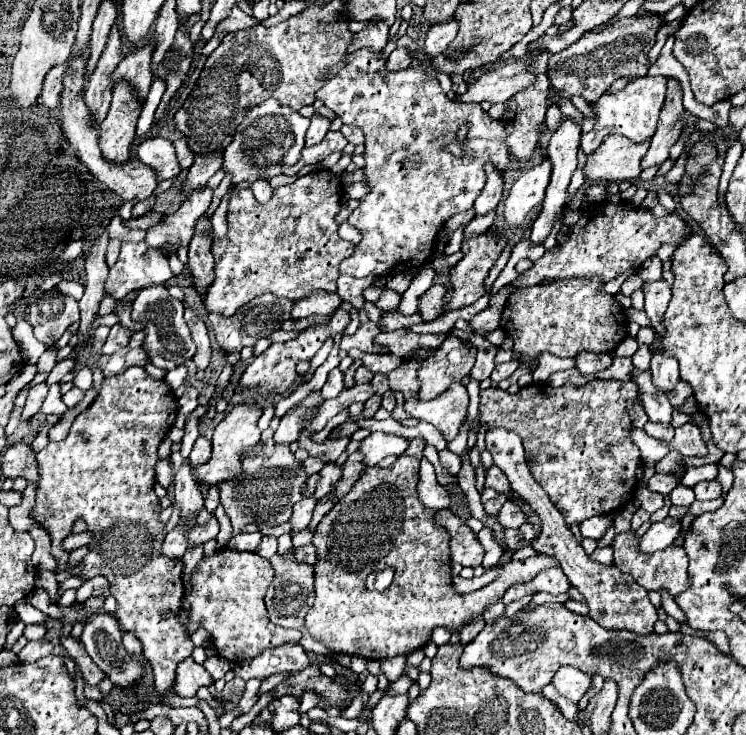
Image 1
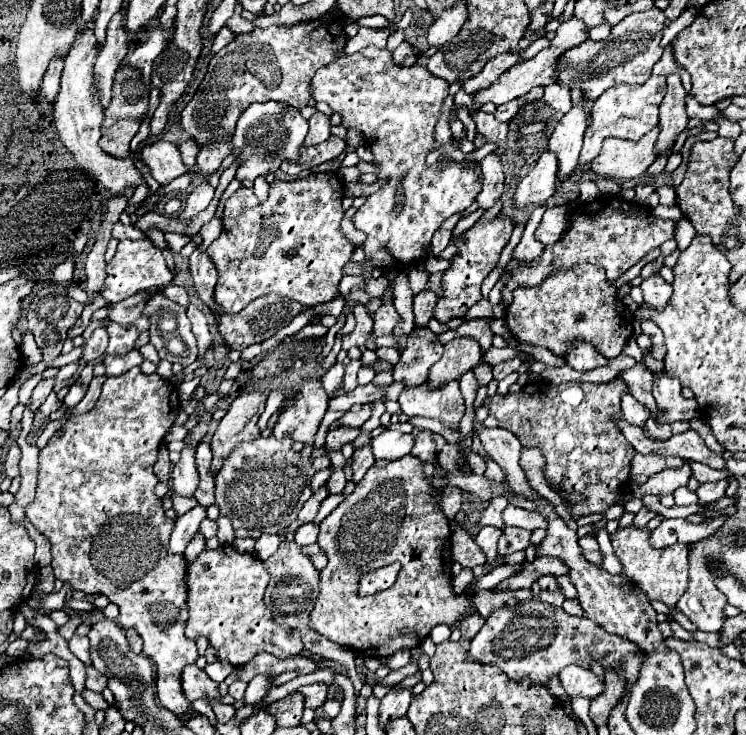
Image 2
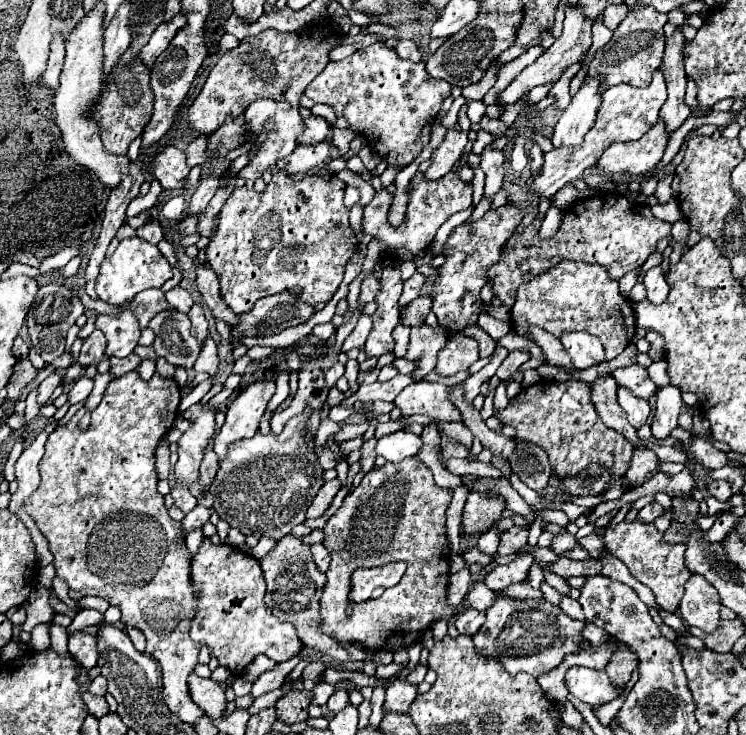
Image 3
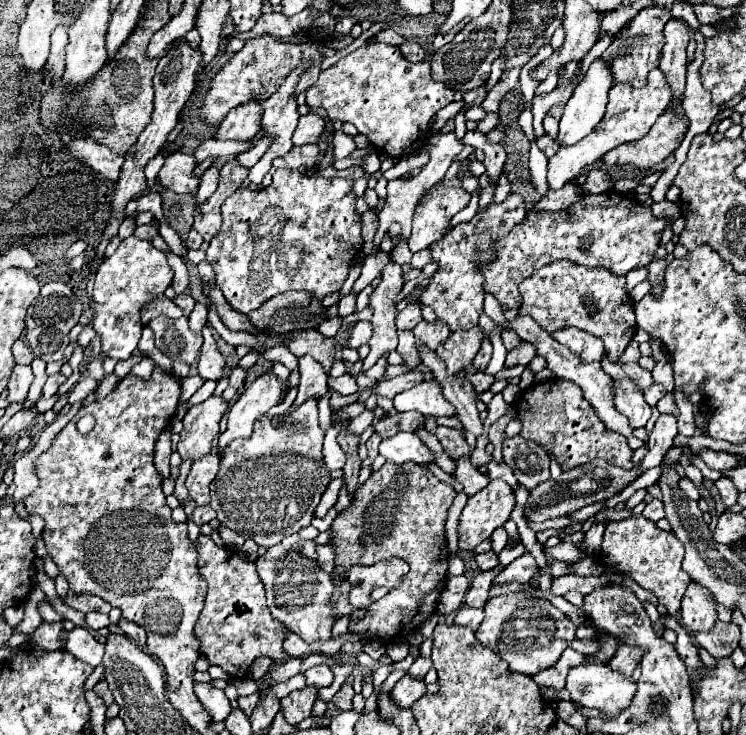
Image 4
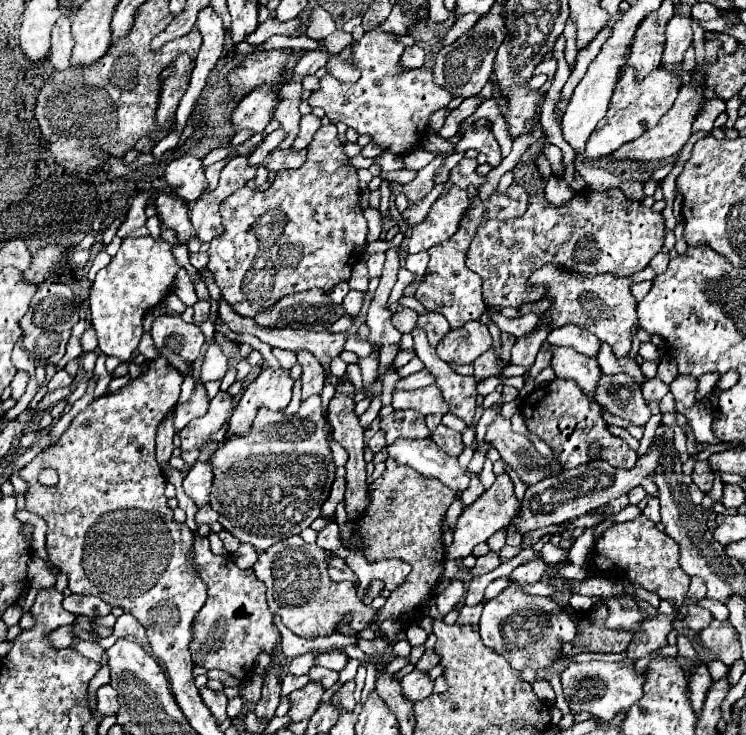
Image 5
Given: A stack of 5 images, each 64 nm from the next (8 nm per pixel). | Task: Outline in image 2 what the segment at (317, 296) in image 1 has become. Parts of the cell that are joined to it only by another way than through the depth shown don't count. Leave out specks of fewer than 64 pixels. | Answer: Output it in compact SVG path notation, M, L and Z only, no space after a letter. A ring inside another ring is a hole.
M338 296L338 298L332 298L332 300L328 300L326 304L316 304L316 306L310 306L308 310L312 310L314 314L332 314L332 316L340 316L342 314L342 310L344 310L344 304L346 304L346 300L342 298L342 296Z

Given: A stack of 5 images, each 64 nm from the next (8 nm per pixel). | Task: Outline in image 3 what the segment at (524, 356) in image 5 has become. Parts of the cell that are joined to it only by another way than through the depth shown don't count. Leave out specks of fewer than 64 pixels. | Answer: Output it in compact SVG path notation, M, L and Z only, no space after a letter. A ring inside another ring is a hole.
M514 350L514 352L510 352L510 354L504 358L504 362L500 364L496 376L498 376L500 380L510 378L510 376L512 376L520 366L522 366L522 362L526 362L528 358L530 358L528 352L522 352L522 350Z

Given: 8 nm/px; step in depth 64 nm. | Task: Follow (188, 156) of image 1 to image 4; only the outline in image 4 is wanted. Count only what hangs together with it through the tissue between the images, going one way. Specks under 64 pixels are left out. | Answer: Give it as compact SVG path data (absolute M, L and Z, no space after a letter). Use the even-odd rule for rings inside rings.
M204 140L196 150L194 150L194 158L196 162L204 162L206 158L218 158L218 156L234 156L240 152L250 150L252 142L224 142L224 140Z

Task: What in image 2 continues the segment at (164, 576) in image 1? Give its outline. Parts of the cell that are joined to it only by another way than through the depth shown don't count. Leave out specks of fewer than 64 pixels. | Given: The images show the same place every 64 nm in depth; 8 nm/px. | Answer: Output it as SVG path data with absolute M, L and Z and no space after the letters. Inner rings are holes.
M132 368L120 376L106 378L96 406L86 414L72 416L62 432L52 436L40 450L36 498L28 504L26 516L52 542L52 568L58 580L70 582L74 590L86 594L106 594L110 602L118 604L118 626L136 630L144 640L142 652L156 664L156 692L160 704L174 714L184 714L190 710L190 702L182 694L180 674L186 664L196 662L198 650L196 644L184 636L184 626L166 624L174 624L186 610L186 560L184 556L168 554L166 546L174 520L164 516L162 500L154 494L154 486L158 484L154 474L156 454L178 412L180 400L176 386L158 374L142 374L140 368Z

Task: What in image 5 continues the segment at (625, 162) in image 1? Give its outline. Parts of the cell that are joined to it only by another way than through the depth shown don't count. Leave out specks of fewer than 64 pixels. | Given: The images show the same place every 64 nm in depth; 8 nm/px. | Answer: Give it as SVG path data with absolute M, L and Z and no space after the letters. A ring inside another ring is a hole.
M684 84L684 86L680 88L680 92L678 92L678 98L676 98L674 106L668 110L668 114L664 114L664 116L660 118L660 122L658 122L652 130L644 132L640 138L636 138L636 140L632 140L630 144L624 144L624 146L620 146L616 152L612 152L610 158L612 158L612 160L660 162L660 160L664 160L664 158L670 158L670 156L678 154L678 152L682 150L682 146L686 144L686 140L690 138L690 134L692 134L692 122L694 122L696 114L700 112L702 102L704 102L702 94L698 94L690 84Z

